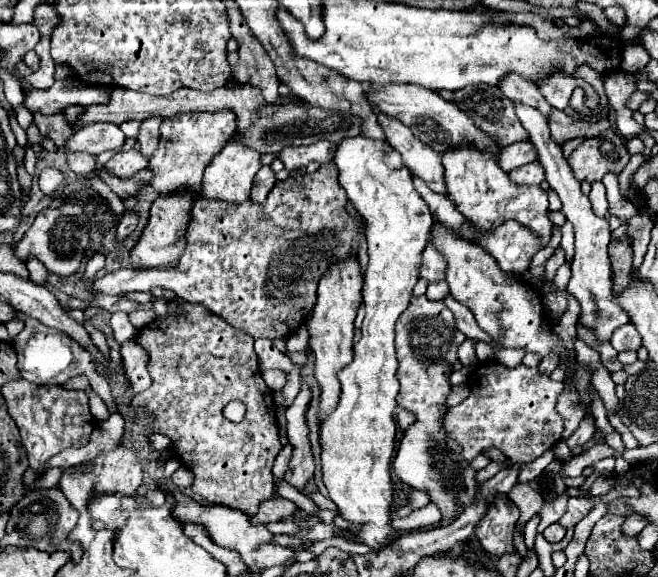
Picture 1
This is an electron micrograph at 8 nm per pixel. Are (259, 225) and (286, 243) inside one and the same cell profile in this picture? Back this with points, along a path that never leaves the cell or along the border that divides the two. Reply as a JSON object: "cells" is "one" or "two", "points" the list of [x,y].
{"cells":"one","points":[[271,238]]}

